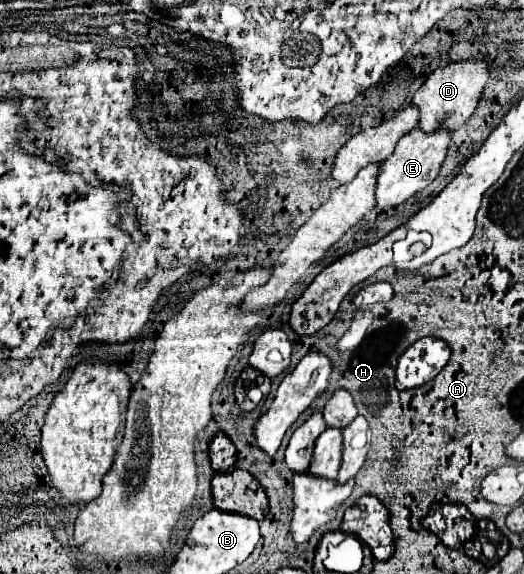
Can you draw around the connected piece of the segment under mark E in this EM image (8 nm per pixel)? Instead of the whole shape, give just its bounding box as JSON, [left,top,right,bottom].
[377,125,451,211]

